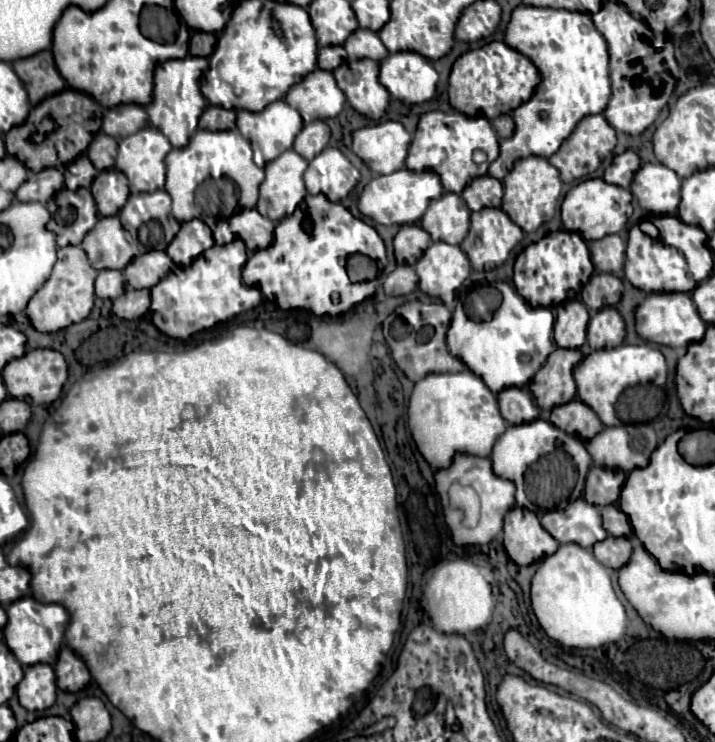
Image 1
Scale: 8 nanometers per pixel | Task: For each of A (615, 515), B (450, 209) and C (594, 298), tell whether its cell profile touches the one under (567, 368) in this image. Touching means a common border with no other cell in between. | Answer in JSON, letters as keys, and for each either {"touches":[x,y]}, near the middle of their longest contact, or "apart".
{"A":"apart","B":"apart","C":"apart"}

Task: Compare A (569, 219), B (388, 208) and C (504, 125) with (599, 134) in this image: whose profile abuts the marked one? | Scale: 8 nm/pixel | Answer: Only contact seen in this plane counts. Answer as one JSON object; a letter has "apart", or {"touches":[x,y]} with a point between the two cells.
{"A":{"touches":[578,181]},"B":"apart","C":"apart"}

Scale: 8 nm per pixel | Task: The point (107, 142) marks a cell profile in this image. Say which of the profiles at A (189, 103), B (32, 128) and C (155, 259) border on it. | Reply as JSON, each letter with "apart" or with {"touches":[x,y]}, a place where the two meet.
{"A":"apart","B":{"touches":[90,142]},"C":"apart"}

